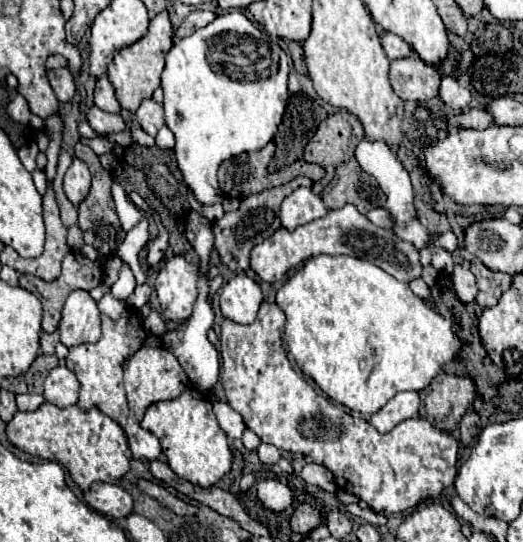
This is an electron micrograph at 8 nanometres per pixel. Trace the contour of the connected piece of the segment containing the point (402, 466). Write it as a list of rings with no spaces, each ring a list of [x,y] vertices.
[[[264,301],[264,303],[260,305],[258,317],[256,317],[256,321],[254,321],[252,325],[238,325],[238,323],[234,323],[234,321],[230,321],[230,319],[224,319],[224,323],[222,323],[222,333],[220,333],[220,355],[222,355],[220,383],[222,383],[222,387],[224,387],[224,393],[226,393],[228,403],[242,415],[246,427],[250,427],[262,441],[272,443],[272,445],[276,445],[278,449],[284,449],[284,451],[290,451],[290,453],[302,453],[302,455],[312,457],[314,463],[324,465],[324,467],[334,475],[334,483],[336,483],[338,489],[356,495],[358,499],[362,499],[362,501],[364,501],[372,511],[376,511],[376,513],[398,513],[398,511],[406,511],[406,509],[418,505],[418,503],[420,503],[422,499],[426,499],[426,497],[438,497],[444,487],[448,487],[448,485],[454,483],[454,477],[456,477],[456,461],[458,461],[458,441],[456,441],[450,433],[438,431],[438,429],[432,427],[426,419],[420,419],[420,417],[416,417],[416,419],[406,419],[406,421],[398,423],[390,433],[378,433],[372,423],[368,423],[368,421],[364,421],[364,419],[352,417],[350,413],[346,413],[344,409],[340,409],[340,407],[334,405],[332,401],[328,401],[324,395],[318,395],[316,389],[304,379],[304,375],[300,375],[300,373],[296,373],[296,371],[292,369],[292,365],[290,365],[288,357],[286,357],[286,351],[284,351],[284,347],[282,347],[282,329],[284,329],[284,313],[278,309],[276,303],[268,303],[268,301]]]

